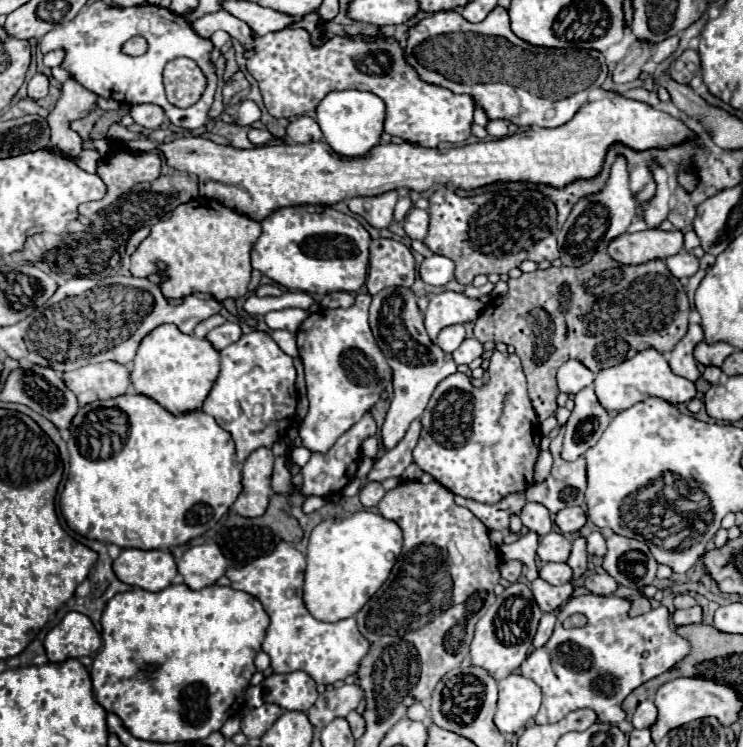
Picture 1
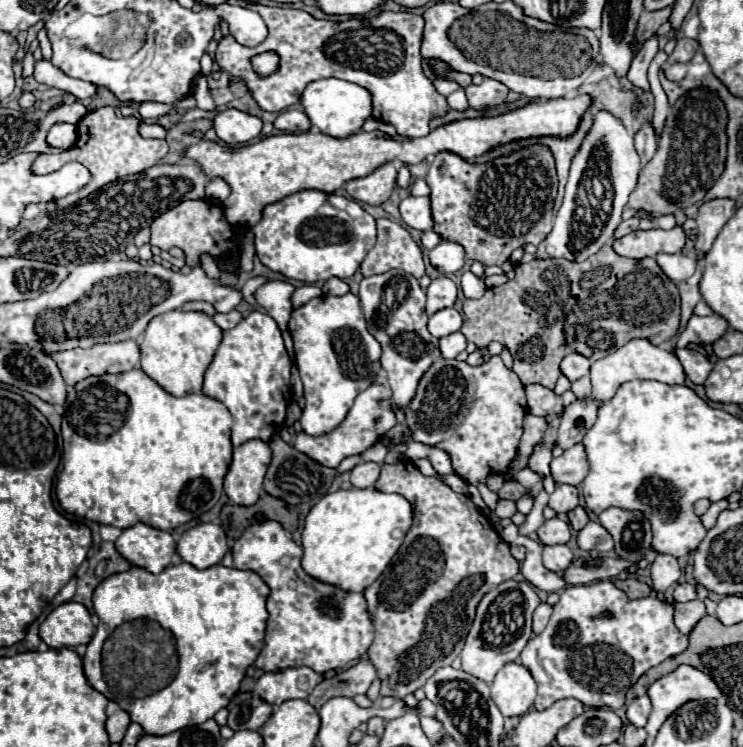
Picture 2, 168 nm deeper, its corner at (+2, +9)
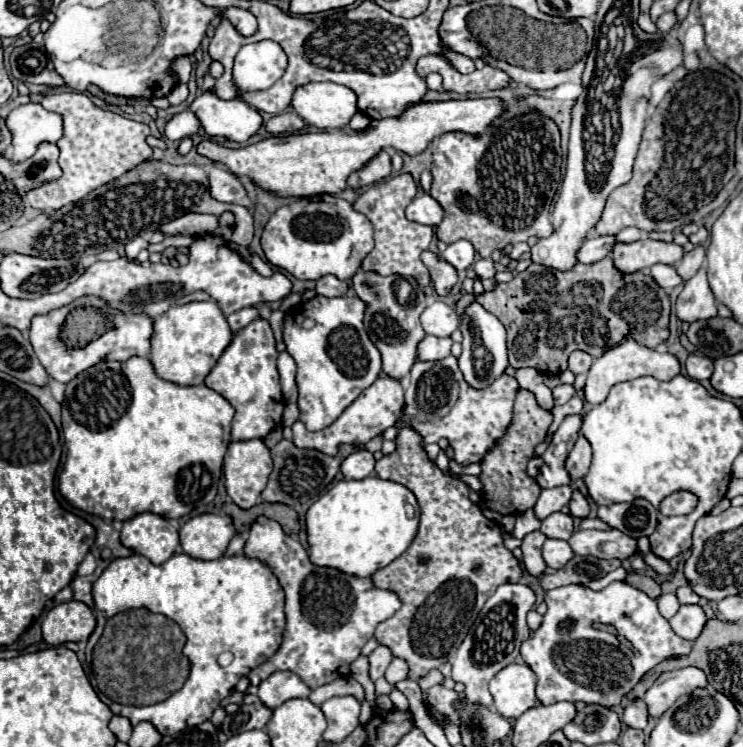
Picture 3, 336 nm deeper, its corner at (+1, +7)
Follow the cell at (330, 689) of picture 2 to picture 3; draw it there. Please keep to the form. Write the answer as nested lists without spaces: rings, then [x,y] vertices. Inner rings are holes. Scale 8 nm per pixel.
[[[379,645],[371,655],[369,655],[369,663],[371,663],[371,679],[379,679],[383,677],[385,669],[389,667],[389,663],[393,661],[393,655],[389,651],[389,647],[385,645]]]

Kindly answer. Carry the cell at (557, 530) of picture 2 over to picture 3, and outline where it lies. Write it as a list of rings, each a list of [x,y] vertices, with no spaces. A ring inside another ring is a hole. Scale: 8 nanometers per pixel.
[[[551,513],[541,521],[541,533],[545,533],[551,539],[563,539],[567,541],[573,533],[573,517],[567,513]]]

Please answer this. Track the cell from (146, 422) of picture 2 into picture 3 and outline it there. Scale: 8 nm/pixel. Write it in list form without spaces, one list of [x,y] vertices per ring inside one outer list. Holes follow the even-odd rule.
[[[129,357],[127,361],[101,361],[89,369],[85,369],[81,375],[77,375],[73,381],[67,383],[65,399],[61,403],[63,409],[63,435],[65,435],[65,447],[67,447],[67,457],[63,471],[59,475],[59,493],[77,509],[83,509],[91,515],[103,517],[103,519],[131,519],[137,513],[157,513],[165,519],[181,519],[183,515],[189,515],[193,509],[207,505],[215,499],[217,495],[217,485],[221,479],[221,465],[223,465],[223,455],[227,451],[227,445],[231,443],[231,421],[235,415],[235,409],[231,403],[219,395],[217,391],[205,387],[205,385],[177,385],[171,381],[165,381],[157,377],[151,361],[147,357]]]

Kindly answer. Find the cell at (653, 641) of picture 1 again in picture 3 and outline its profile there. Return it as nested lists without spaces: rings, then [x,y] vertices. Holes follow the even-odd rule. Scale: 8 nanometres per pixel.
[[[613,581],[601,591],[593,591],[585,585],[563,585],[545,593],[547,611],[543,623],[521,645],[521,657],[537,675],[537,699],[543,705],[559,701],[583,701],[603,707],[619,705],[621,699],[639,683],[639,679],[657,663],[669,657],[687,655],[693,647],[691,641],[681,639],[669,627],[669,621],[659,613],[657,601],[643,591],[631,587],[625,581]]]

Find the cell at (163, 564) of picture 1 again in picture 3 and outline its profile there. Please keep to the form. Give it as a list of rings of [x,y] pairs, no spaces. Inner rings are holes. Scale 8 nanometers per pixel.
[[[139,513],[123,523],[121,543],[153,563],[165,563],[177,551],[179,535],[169,519],[155,513]]]

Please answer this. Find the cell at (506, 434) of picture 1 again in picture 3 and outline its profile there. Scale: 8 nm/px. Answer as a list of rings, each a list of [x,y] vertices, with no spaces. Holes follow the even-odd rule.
[[[451,355],[441,361],[415,361],[409,371],[403,413],[427,443],[437,443],[441,437],[447,437],[455,461],[469,465],[481,461],[489,447],[505,433],[505,427],[509,427],[517,391],[519,383],[509,375],[503,375],[485,391],[473,391],[473,387],[461,379],[457,359]],[[453,391],[457,391],[457,399],[453,399]]]

